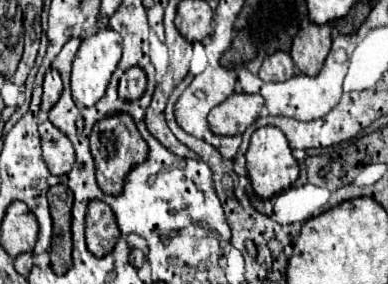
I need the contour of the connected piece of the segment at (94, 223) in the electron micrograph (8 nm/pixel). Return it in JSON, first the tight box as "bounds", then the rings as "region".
{"bounds":[85,199,121,257],"region":[[[93,199],[87,207],[87,217],[85,217],[87,249],[95,257],[103,257],[113,251],[119,235],[121,233],[111,207],[99,199]]]}

